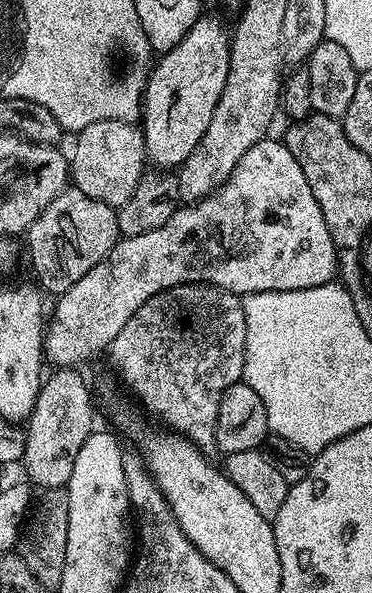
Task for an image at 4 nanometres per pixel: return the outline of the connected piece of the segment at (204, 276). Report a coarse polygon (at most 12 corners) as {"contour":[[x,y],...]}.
{"contour":[[284,141],[124,236],[56,299],[54,367],[151,296],[325,286],[337,250]]}

